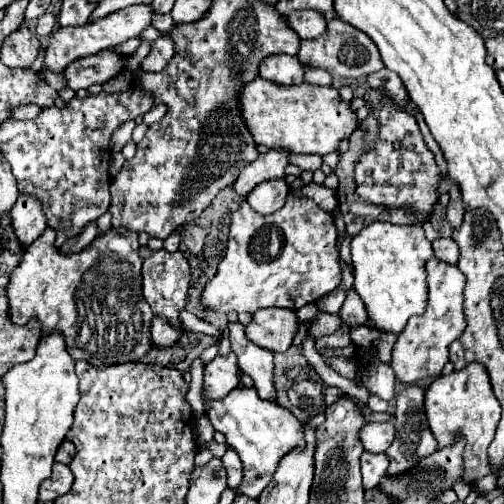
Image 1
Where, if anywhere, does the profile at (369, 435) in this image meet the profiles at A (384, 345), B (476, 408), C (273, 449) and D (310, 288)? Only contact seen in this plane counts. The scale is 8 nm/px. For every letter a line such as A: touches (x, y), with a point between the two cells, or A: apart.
A: apart
B: apart
C: apart
D: apart

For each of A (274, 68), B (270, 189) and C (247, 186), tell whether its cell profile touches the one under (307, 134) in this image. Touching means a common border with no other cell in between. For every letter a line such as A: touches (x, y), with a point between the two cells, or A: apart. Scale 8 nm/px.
A: touches (279, 84)
B: apart
C: touches (280, 149)

